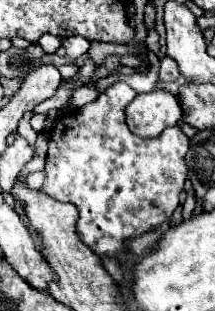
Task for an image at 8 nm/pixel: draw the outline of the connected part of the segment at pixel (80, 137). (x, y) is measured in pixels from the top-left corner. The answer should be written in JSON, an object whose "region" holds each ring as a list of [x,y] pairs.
{"region":[[[116,81],[110,85],[94,103],[80,107],[74,113],[66,113],[58,119],[50,131],[48,157],[46,157],[46,179],[42,191],[58,201],[72,203],[80,211],[80,219],[76,223],[78,237],[96,253],[104,257],[112,257],[120,263],[128,263],[128,249],[124,245],[126,239],[134,239],[142,233],[148,233],[162,223],[166,223],[174,209],[180,205],[178,195],[184,189],[184,181],[188,177],[188,167],[184,155],[188,151],[188,139],[178,125],[164,129],[154,139],[142,139],[132,135],[126,121],[124,109],[138,93],[124,81]]]}

